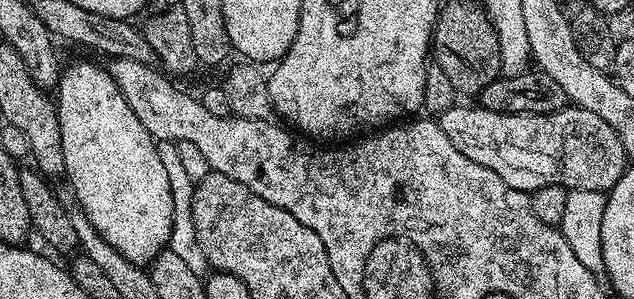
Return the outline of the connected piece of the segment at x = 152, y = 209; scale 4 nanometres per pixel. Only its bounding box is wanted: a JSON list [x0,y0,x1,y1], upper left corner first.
[55,62,173,267]

